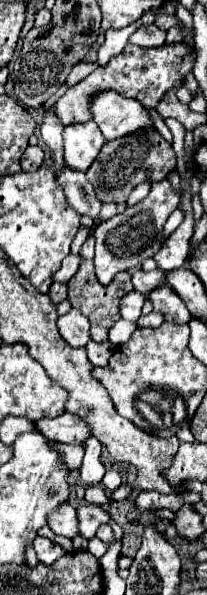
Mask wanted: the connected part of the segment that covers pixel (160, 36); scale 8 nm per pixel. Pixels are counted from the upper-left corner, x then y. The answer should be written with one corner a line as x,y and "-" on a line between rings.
141,25
131,37
129,37
129,43
133,45
139,45
139,47
159,47
165,43
165,37
167,37
167,31
165,29
159,29
157,25

